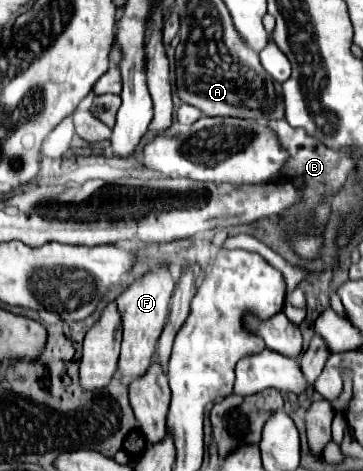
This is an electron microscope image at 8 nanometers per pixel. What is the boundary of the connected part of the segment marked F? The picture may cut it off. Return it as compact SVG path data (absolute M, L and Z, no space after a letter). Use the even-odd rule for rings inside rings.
M157 270L157 272L145 274L143 278L135 280L115 302L121 314L121 326L123 326L119 372L121 372L121 384L125 388L129 388L133 380L143 376L143 372L147 372L147 368L153 362L157 340L167 324L169 300L171 300L173 288L175 288L175 282L171 274L167 270Z

